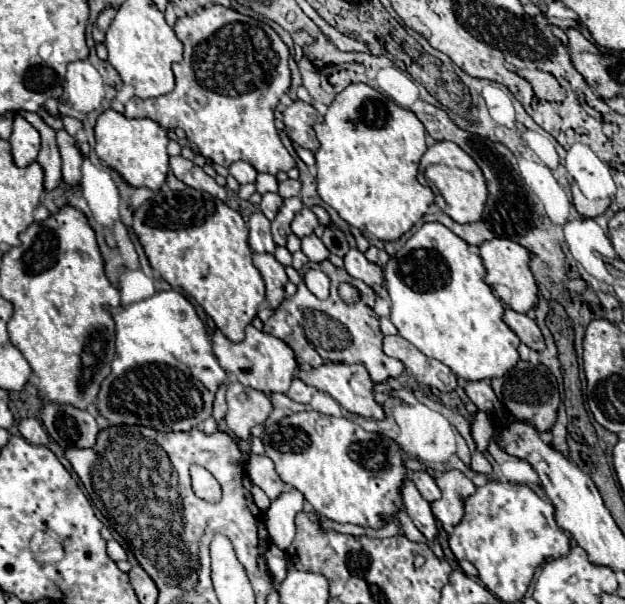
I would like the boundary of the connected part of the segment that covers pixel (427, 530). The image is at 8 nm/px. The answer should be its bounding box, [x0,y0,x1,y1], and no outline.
[400,479,438,541]

